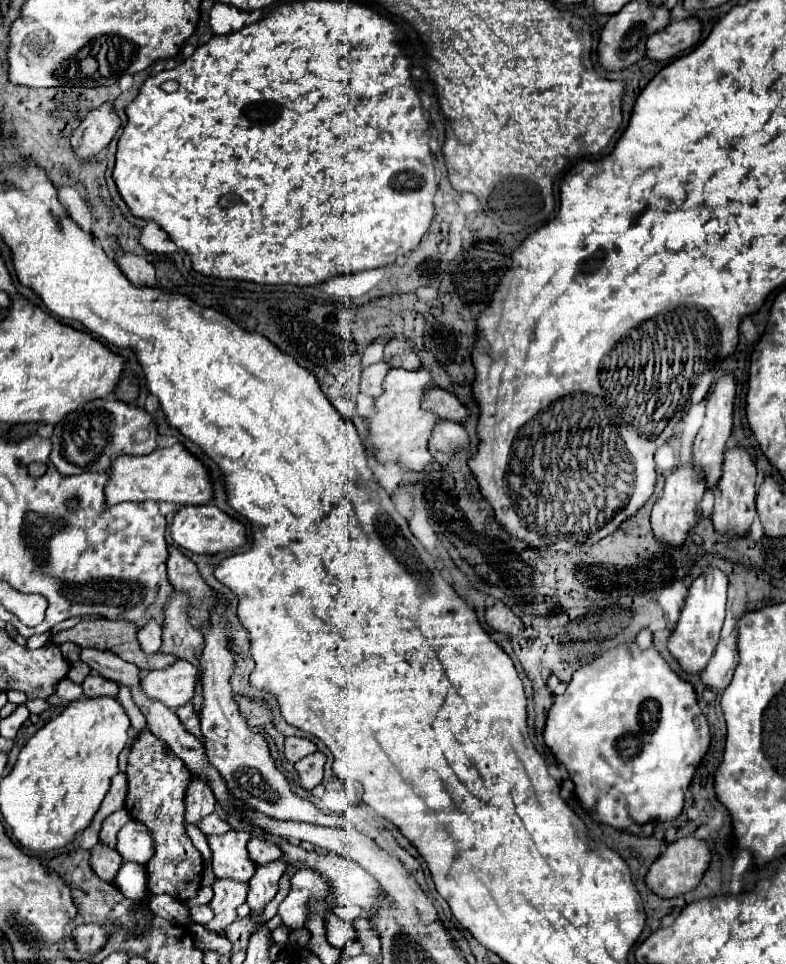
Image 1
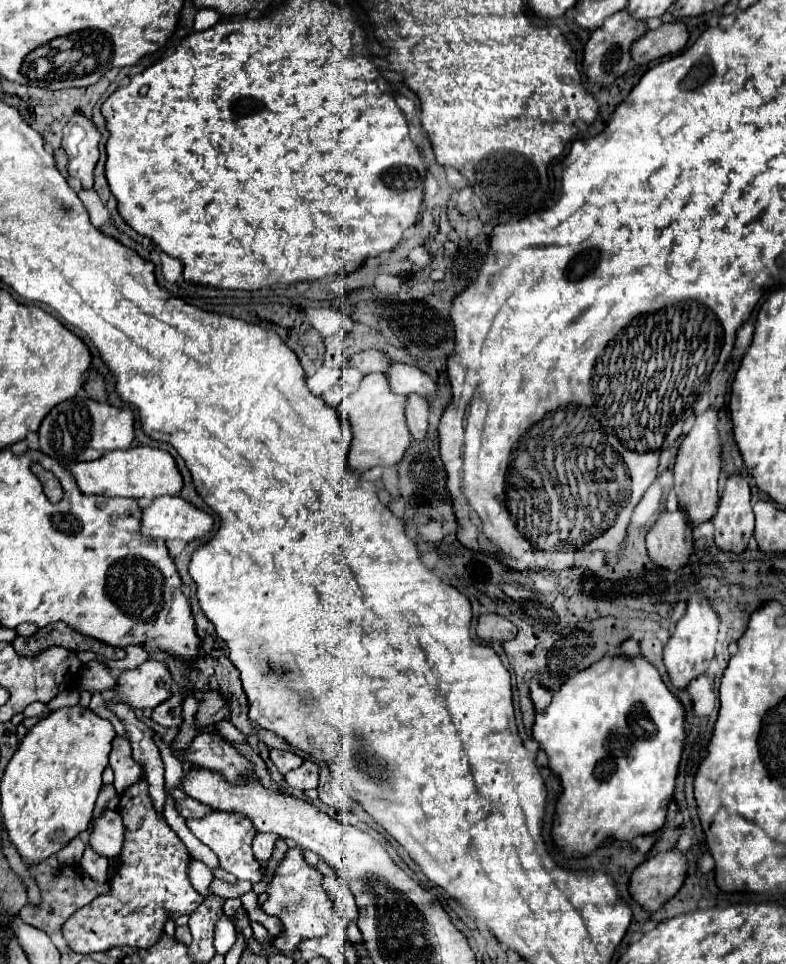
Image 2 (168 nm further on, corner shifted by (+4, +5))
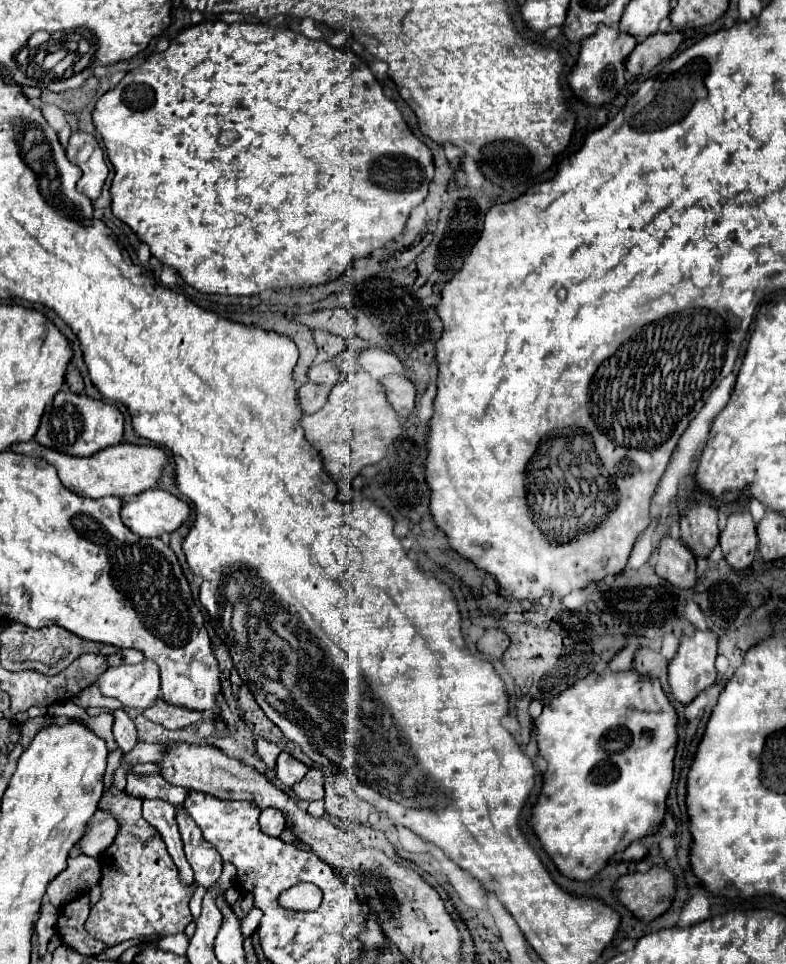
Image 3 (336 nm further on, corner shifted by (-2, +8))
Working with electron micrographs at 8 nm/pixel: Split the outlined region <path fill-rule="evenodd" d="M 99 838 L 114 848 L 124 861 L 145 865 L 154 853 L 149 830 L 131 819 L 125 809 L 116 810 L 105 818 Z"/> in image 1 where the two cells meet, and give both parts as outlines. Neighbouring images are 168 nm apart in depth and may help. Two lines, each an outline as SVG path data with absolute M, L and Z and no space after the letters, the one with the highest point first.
M125 809L116 810L113 814L107 816L105 821L102 822L102 828L99 834L100 841L108 844L110 848L116 847L118 831L129 820L132 819L129 812Z
M132 819L119 829L114 849L122 860L145 865L154 853L153 839L146 826Z

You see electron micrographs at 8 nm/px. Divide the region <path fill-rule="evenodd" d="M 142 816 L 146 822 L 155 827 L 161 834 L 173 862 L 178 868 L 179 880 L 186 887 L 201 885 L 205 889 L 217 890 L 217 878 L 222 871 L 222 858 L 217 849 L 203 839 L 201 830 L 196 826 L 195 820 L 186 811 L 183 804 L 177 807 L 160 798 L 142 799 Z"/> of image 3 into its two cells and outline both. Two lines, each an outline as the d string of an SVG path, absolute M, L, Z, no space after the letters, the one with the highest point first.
M160 798L142 799L142 816L161 834L173 862L178 868L179 880L186 887L195 885L193 870L185 856L183 841L175 819L176 807Z
M183 804L176 807L175 819L183 841L185 856L193 870L195 885L205 889L217 890L217 878L222 871L222 858L217 849L203 839L195 820L186 811Z

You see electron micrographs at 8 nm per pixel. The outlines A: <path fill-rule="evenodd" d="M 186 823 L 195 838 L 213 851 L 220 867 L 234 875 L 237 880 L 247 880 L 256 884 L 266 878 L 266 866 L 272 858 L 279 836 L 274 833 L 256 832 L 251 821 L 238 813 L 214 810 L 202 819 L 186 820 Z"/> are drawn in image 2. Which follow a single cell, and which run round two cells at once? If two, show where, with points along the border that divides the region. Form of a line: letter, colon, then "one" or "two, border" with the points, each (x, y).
A: two, border (256, 832), (253, 836), (251, 852), (265, 869)

